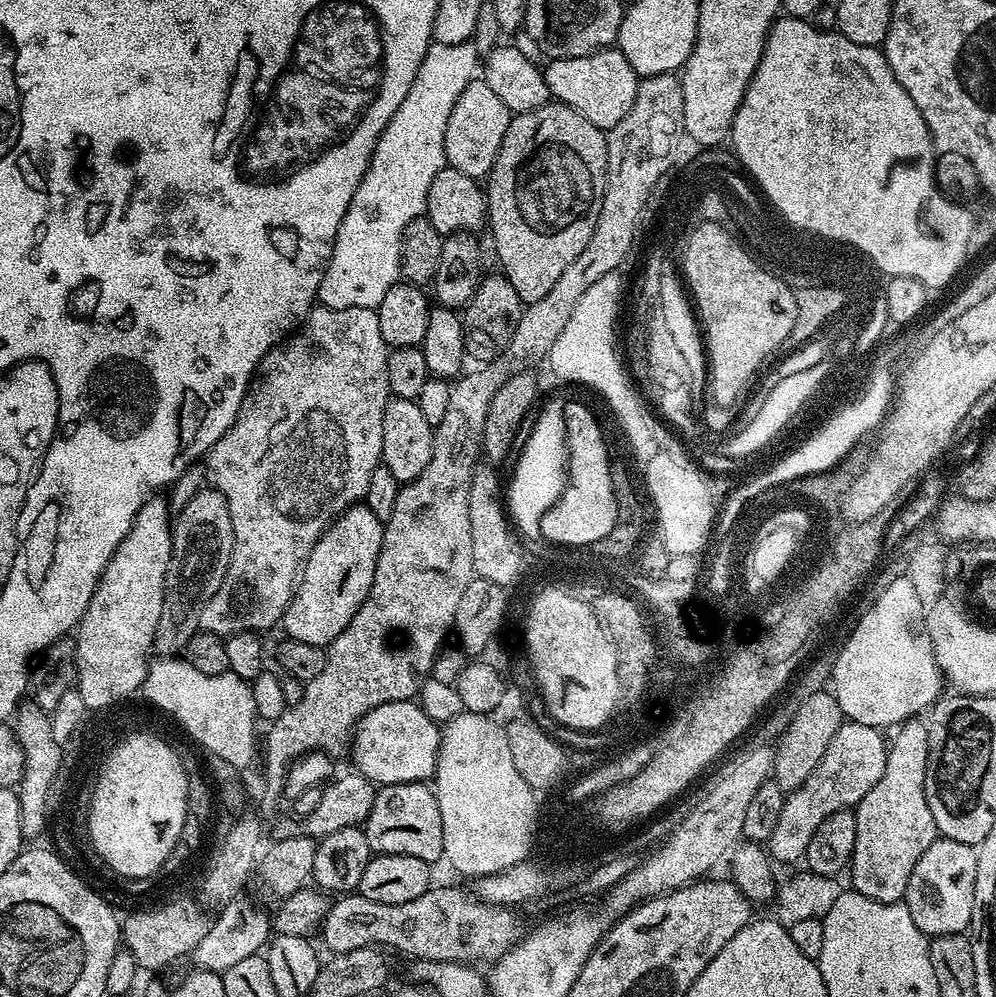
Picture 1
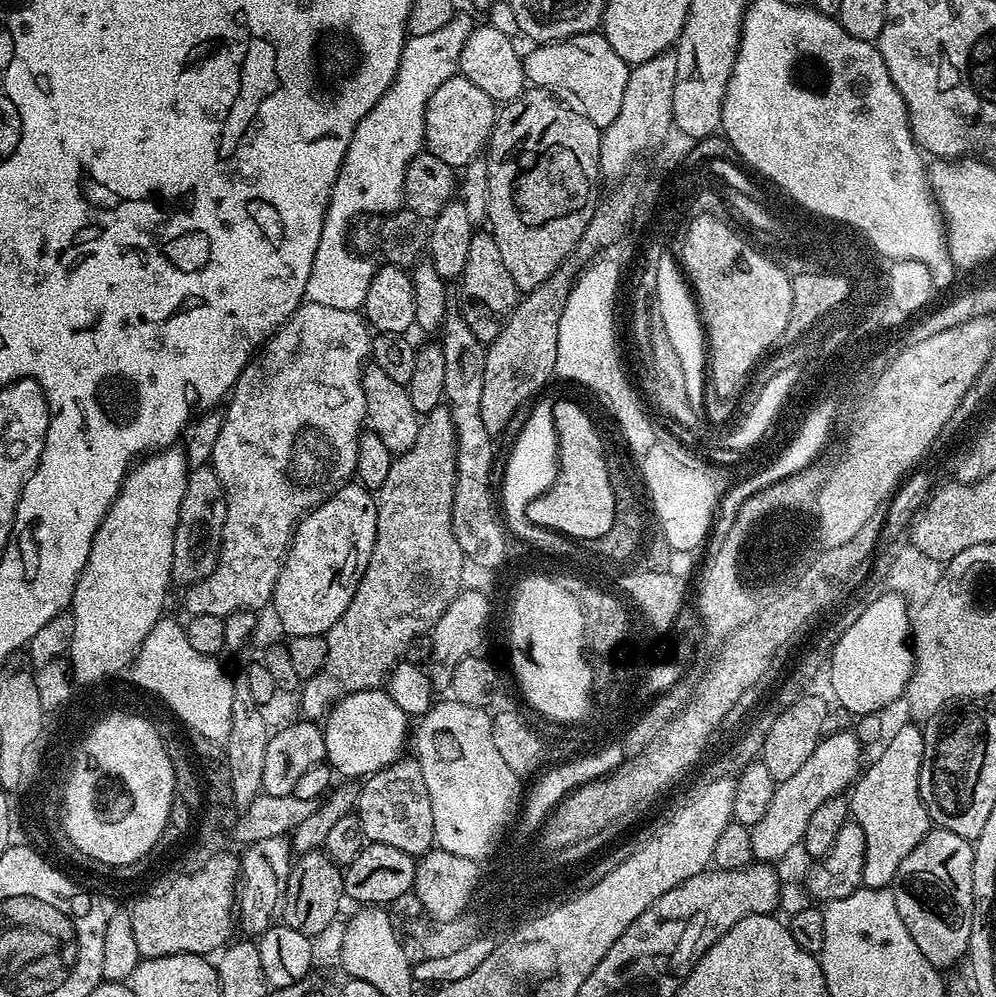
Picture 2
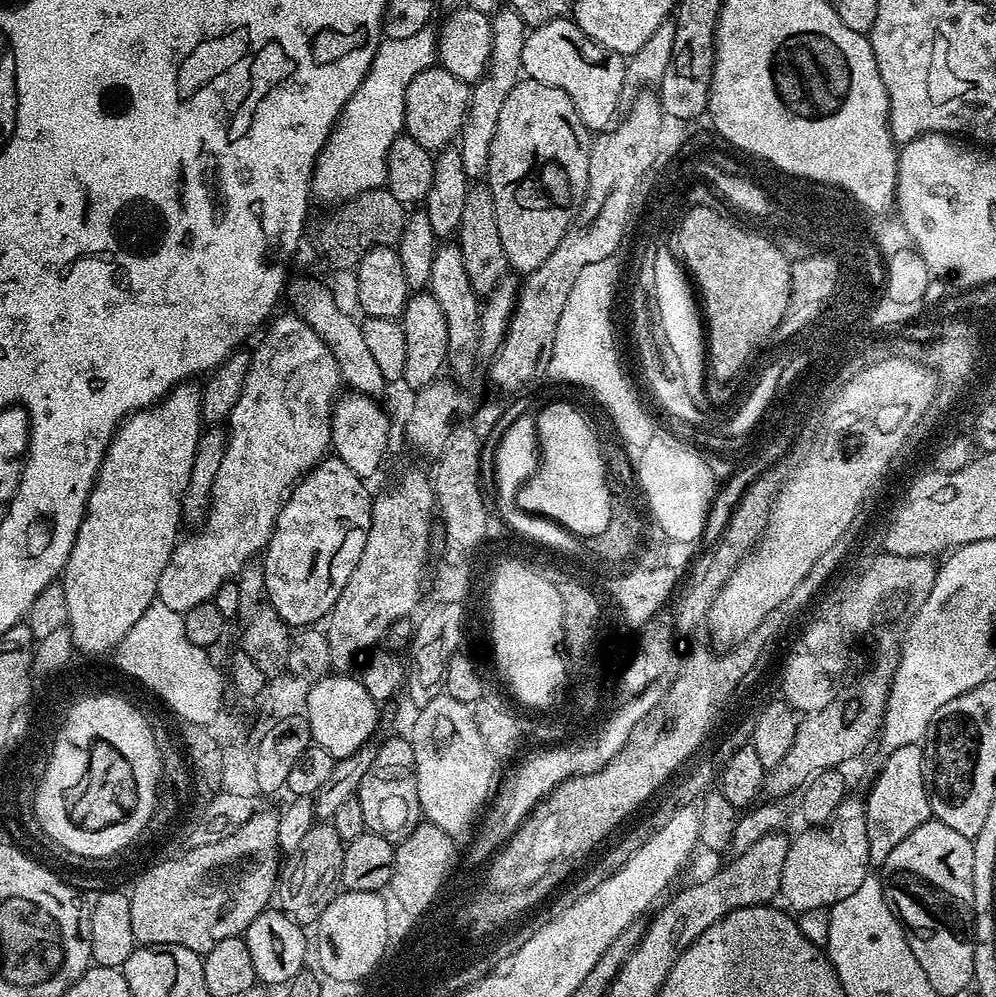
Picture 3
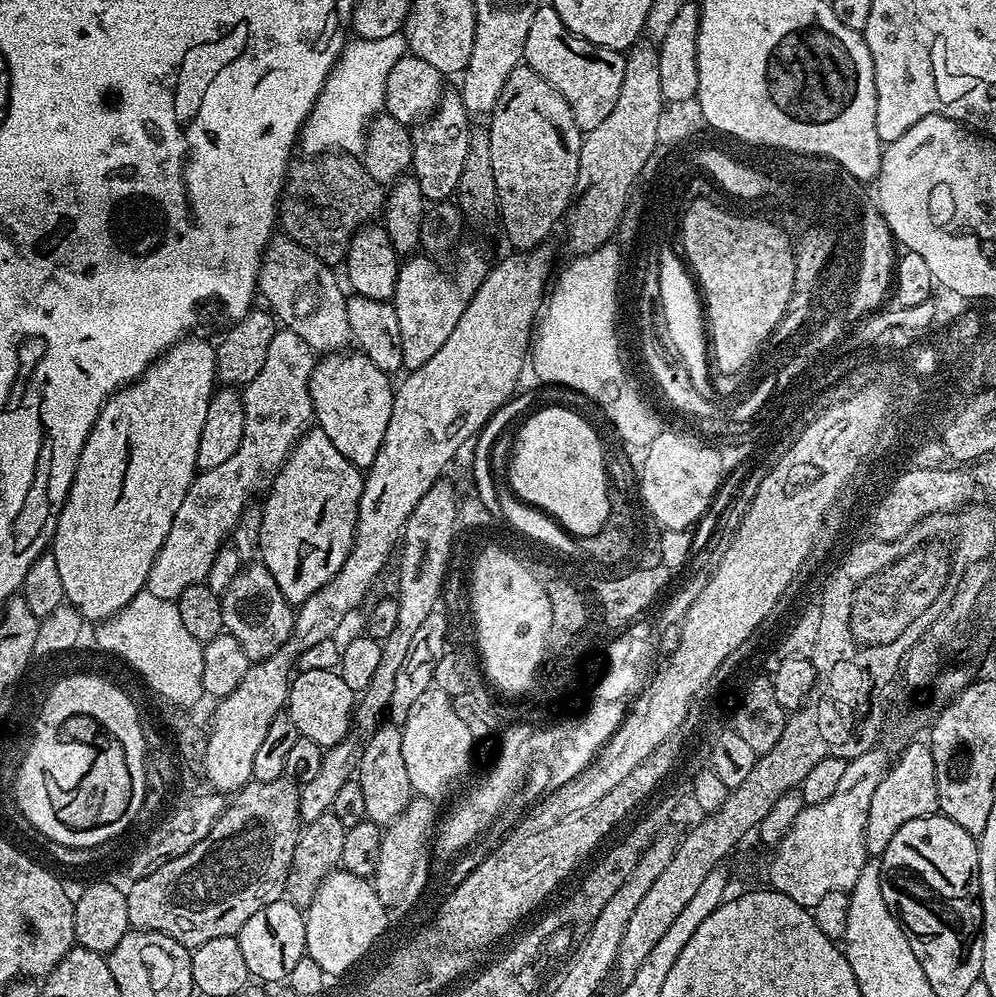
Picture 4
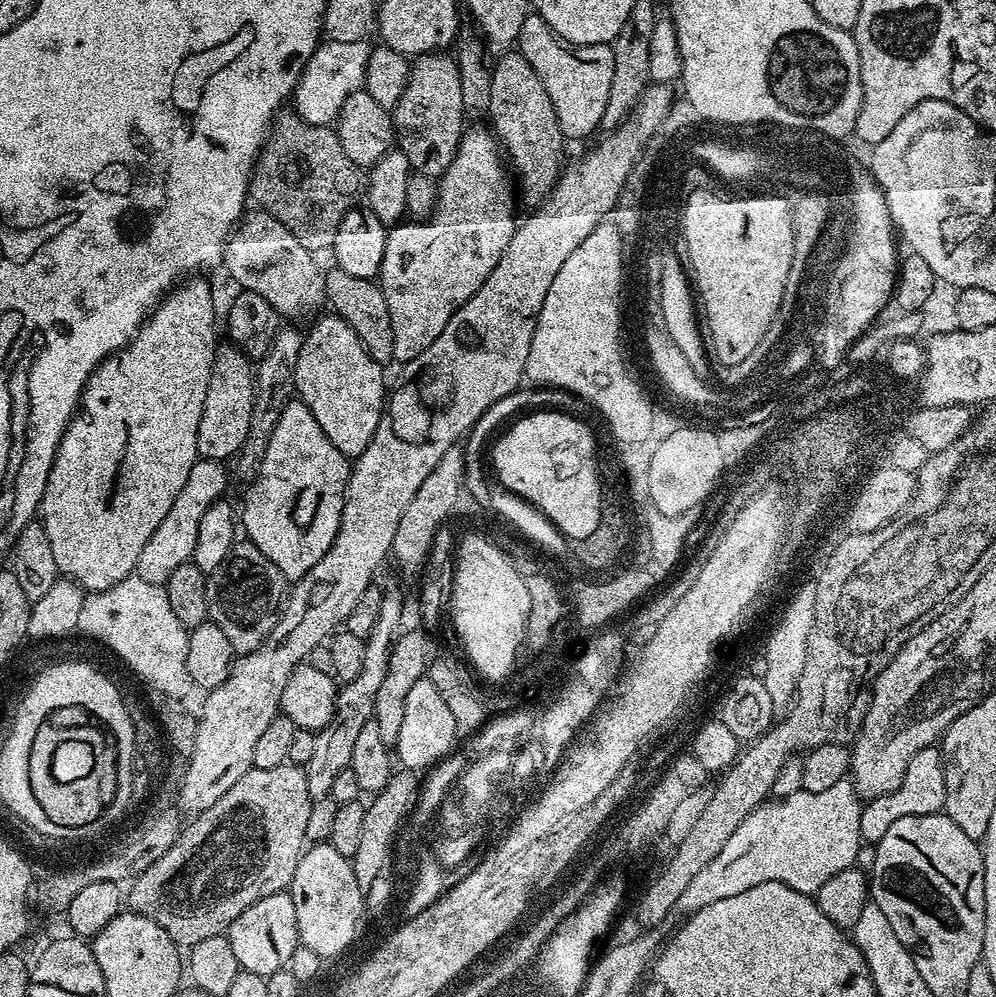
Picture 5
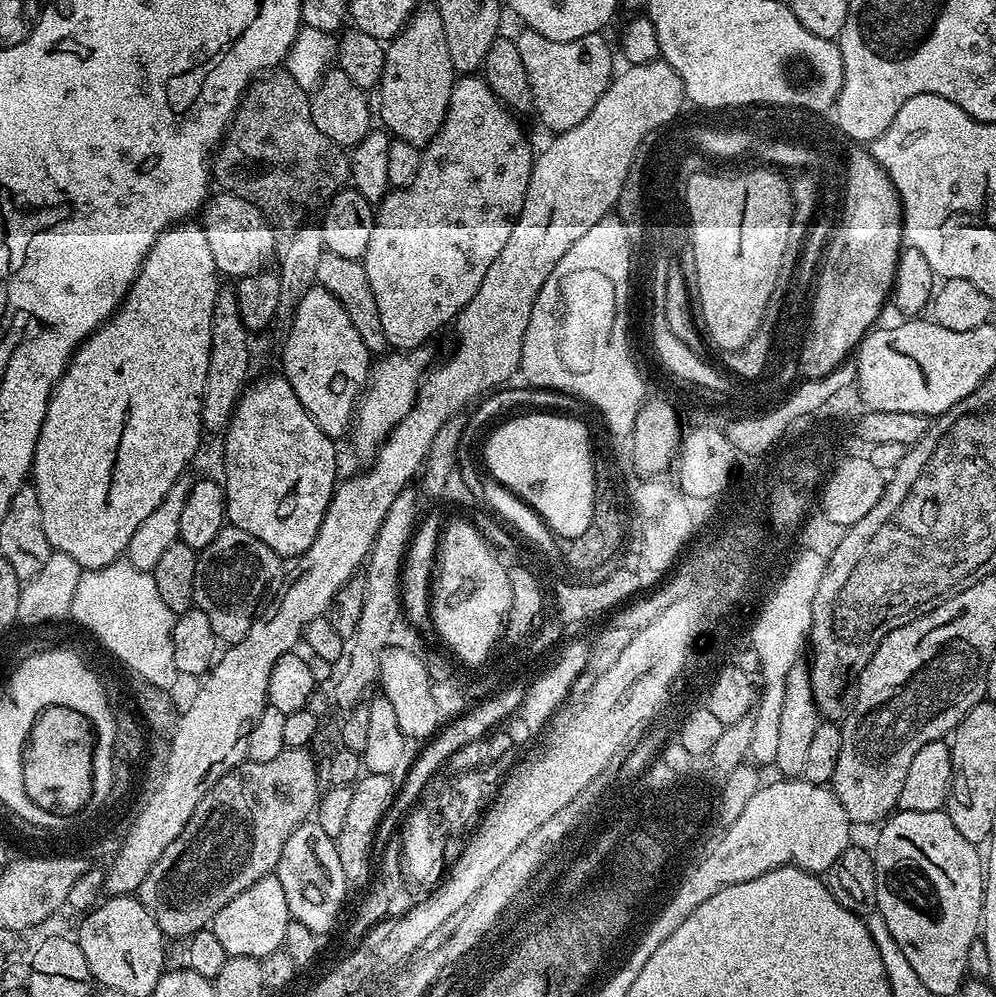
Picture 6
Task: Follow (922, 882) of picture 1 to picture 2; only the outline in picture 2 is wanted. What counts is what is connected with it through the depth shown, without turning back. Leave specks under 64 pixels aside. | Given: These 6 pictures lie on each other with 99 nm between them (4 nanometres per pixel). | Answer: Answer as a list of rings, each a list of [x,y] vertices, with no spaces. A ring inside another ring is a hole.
[[[933,827],[902,858],[902,866],[894,874],[891,882],[894,902],[910,938],[914,938],[918,950],[926,954],[930,963],[941,970],[965,959],[972,933],[972,915],[976,913],[976,903],[972,893],[973,845],[966,838],[945,828]]]

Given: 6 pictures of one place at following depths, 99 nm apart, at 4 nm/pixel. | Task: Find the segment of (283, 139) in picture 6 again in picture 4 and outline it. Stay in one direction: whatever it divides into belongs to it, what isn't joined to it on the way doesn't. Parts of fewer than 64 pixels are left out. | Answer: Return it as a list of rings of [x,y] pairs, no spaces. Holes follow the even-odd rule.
[[[325,154],[315,162],[308,162],[312,164],[296,164],[293,163],[289,167],[288,175],[286,177],[286,191],[283,193],[280,201],[280,207],[278,209],[278,224],[282,229],[285,228],[287,239],[294,241],[295,244],[301,244],[306,250],[310,250],[310,254],[314,254],[320,260],[324,261],[329,266],[336,266],[336,263],[343,261],[348,255],[348,244],[352,240],[352,235],[359,230],[359,228],[365,227],[369,222],[381,215],[384,211],[384,201],[386,199],[385,185],[379,184],[374,178],[370,178],[370,174],[364,169],[363,163],[357,157],[347,154]]]

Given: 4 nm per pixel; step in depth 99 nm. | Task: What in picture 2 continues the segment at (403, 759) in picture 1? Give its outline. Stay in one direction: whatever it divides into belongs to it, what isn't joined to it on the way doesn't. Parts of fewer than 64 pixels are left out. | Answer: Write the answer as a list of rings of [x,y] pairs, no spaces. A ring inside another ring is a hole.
[[[383,687],[371,688],[368,692],[359,692],[344,696],[337,700],[328,710],[328,715],[322,721],[322,729],[325,738],[327,763],[330,765],[333,773],[340,778],[367,778],[390,766],[395,760],[401,759],[405,755],[404,743],[410,740],[410,717],[407,712],[398,706],[390,698],[388,692]]]

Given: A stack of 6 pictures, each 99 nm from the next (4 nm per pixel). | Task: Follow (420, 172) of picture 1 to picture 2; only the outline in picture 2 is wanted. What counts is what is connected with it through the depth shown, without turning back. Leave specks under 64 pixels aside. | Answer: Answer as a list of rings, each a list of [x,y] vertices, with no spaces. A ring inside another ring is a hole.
[[[457,11],[441,29],[405,39],[394,82],[386,90],[386,94],[378,98],[370,114],[362,118],[350,138],[350,146],[346,150],[336,185],[332,187],[326,206],[322,238],[318,238],[318,250],[314,250],[310,278],[306,281],[305,301],[351,312],[363,309],[366,290],[370,290],[377,265],[371,264],[367,255],[350,247],[348,219],[351,216],[360,218],[365,214],[387,214],[397,211],[404,204],[404,175],[408,164],[425,147],[424,119],[430,94],[434,94],[434,90],[438,90],[442,82],[457,75],[466,38],[474,27],[472,18],[474,16],[471,11]]]

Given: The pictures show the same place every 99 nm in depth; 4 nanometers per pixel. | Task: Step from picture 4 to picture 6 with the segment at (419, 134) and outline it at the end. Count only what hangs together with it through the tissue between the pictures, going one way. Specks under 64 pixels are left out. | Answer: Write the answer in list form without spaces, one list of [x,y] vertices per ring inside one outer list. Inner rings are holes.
[[[421,3],[413,12],[404,28],[387,45],[384,54],[384,65],[378,85],[380,92],[380,108],[378,104],[378,120],[395,139],[423,149],[438,134],[442,122],[446,118],[446,110],[450,106],[450,94],[456,84],[458,73],[451,66],[449,47],[446,46],[445,27],[442,26],[442,15],[435,3]]]

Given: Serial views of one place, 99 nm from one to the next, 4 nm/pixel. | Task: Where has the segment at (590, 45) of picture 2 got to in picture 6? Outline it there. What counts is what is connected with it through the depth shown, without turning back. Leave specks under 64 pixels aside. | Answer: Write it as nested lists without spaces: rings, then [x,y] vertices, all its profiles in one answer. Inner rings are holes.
[[[531,30],[521,31],[521,36],[515,37],[516,45],[518,46],[518,55],[522,57],[522,63],[526,65],[526,78],[530,82],[530,90],[532,91],[532,108],[536,116],[545,124],[546,127],[552,131],[552,134],[559,134],[566,130],[574,130],[574,126],[578,126],[578,122],[582,122],[582,118],[586,118],[586,114],[590,114],[590,110],[594,110],[594,102],[598,102],[598,98],[602,98],[602,94],[607,90],[609,84],[612,82],[614,69],[612,69],[612,52],[614,56],[614,48],[607,44],[603,39],[605,38],[601,33],[595,32],[586,38],[578,38],[574,42],[550,42],[550,38],[542,38],[542,34]]]

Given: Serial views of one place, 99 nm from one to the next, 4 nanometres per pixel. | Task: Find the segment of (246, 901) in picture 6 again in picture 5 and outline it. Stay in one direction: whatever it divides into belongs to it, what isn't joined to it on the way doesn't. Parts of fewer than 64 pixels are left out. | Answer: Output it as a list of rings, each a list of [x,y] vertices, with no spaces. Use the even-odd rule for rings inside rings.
[[[287,891],[275,892],[250,906],[229,926],[226,933],[241,969],[267,977],[285,967],[294,950],[301,947],[298,922],[294,914],[294,902]]]

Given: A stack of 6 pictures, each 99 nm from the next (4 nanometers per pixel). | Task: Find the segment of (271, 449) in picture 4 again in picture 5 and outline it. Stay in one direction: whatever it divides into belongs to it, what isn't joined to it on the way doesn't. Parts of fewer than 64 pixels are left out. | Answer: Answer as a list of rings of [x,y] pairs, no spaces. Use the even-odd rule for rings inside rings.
[[[197,459],[190,470],[190,478],[186,478],[186,486],[182,486],[178,498],[174,498],[174,506],[170,506],[166,518],[162,518],[158,530],[150,534],[150,542],[146,542],[146,546],[142,546],[142,554],[138,554],[135,575],[140,576],[142,582],[163,586],[178,566],[191,561],[198,542],[198,522],[202,522],[202,514],[206,514],[206,510],[210,510],[210,506],[221,499],[228,488],[228,472],[224,468],[227,467],[221,461]]]

